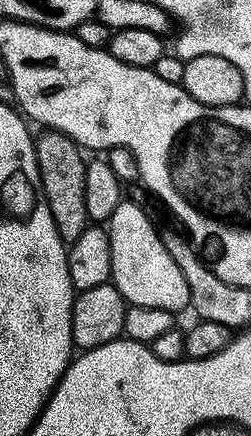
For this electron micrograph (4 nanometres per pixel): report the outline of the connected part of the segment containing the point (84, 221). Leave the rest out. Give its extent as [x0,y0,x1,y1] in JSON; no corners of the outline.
[35,131,88,244]

